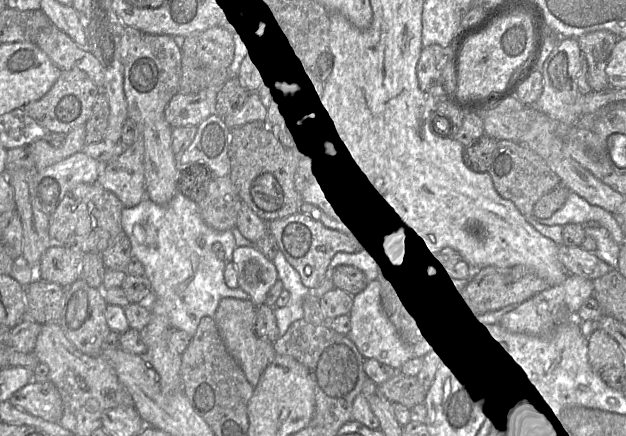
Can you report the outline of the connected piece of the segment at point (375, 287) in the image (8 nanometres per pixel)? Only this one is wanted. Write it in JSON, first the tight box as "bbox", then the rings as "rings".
{"bbox":[347,280,414,370],"rings":[[[375,280],[369,282],[361,293],[353,297],[353,306],[349,313],[351,330],[347,336],[365,359],[375,359],[400,370],[408,360],[414,358],[414,348],[401,339],[395,326],[385,314],[381,304],[380,291],[380,283]]]}

